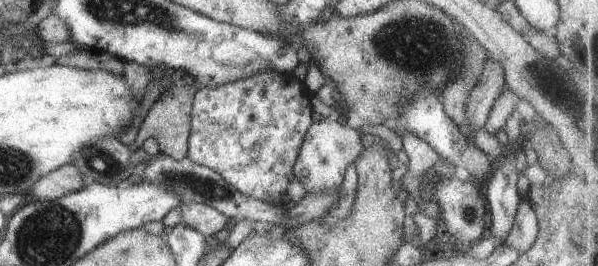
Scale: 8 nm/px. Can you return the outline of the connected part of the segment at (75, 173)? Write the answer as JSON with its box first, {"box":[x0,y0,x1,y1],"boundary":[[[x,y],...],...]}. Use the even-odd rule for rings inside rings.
{"box":[28,163,83,201],"boundary":[[[70,163],[41,176],[37,182],[33,182],[28,192],[34,200],[53,201],[83,188],[81,170]]]}

